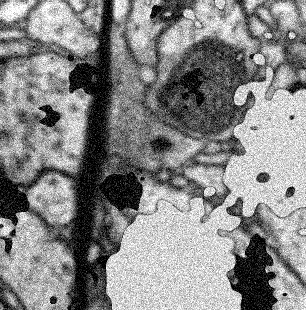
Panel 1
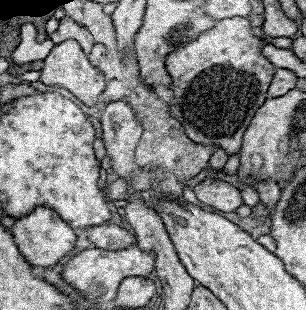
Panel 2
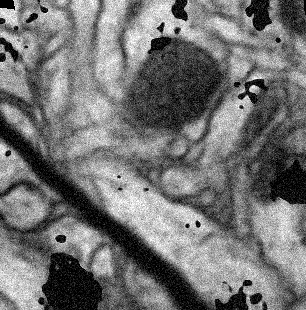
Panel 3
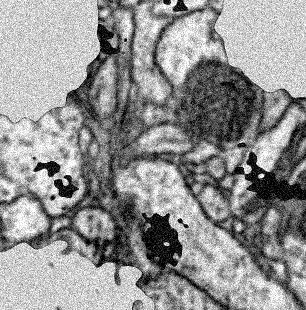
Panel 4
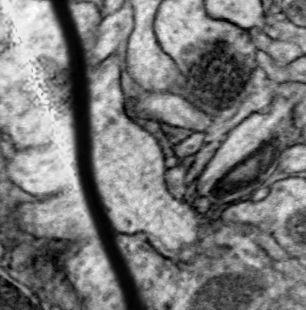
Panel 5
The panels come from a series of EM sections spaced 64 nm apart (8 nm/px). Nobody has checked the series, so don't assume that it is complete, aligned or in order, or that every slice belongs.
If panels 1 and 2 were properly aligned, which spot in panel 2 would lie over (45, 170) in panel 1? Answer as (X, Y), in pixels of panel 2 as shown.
(37, 205)

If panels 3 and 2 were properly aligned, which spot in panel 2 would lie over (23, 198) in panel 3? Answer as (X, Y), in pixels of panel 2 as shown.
(43, 225)

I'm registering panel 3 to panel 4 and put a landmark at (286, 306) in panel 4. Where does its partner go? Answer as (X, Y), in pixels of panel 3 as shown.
(257, 285)

